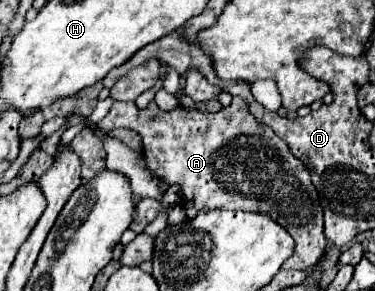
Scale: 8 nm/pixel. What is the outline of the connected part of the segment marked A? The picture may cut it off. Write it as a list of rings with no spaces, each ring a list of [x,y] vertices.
[[[233,97],[229,107],[223,107],[217,113],[201,113],[191,107],[183,107],[181,103],[173,111],[161,111],[153,101],[147,109],[137,111],[135,103],[121,103],[115,101],[111,111],[103,121],[97,123],[103,131],[116,128],[133,129],[141,135],[143,141],[143,157],[147,167],[169,185],[179,183],[183,189],[183,195],[193,205],[183,205],[189,219],[195,219],[199,209],[211,211],[211,209],[241,209],[241,211],[257,211],[263,215],[269,215],[273,221],[277,221],[281,227],[289,231],[289,235],[295,241],[293,255],[283,263],[283,269],[313,269],[327,247],[325,235],[323,235],[323,209],[319,203],[317,189],[311,183],[309,169],[301,159],[297,159],[287,143],[275,135],[273,129],[267,125],[261,125],[249,111],[241,97]]]

